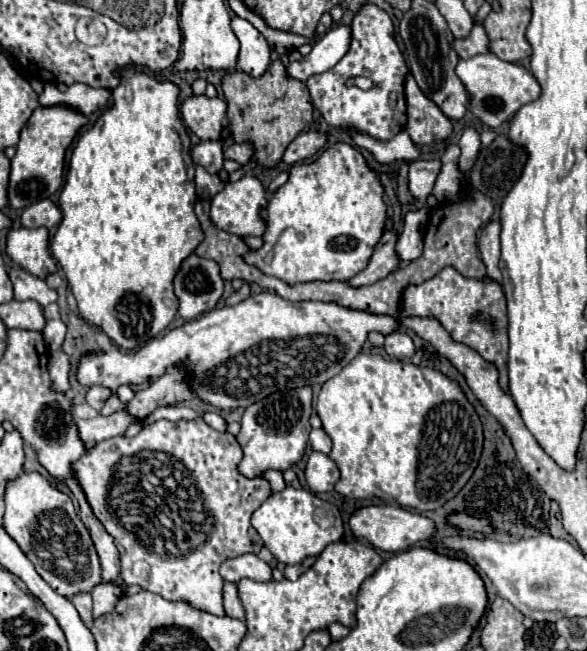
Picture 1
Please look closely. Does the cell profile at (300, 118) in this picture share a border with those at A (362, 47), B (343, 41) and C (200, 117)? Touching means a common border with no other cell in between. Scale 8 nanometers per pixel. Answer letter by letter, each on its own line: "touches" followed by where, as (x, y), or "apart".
A: touches (309, 93)
B: touches (293, 77)
C: touches (226, 113)

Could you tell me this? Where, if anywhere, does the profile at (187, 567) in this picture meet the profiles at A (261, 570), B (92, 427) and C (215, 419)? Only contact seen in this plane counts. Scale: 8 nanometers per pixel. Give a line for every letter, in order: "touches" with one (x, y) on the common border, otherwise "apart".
A: touches (232, 557)
B: touches (105, 439)
C: touches (211, 426)

